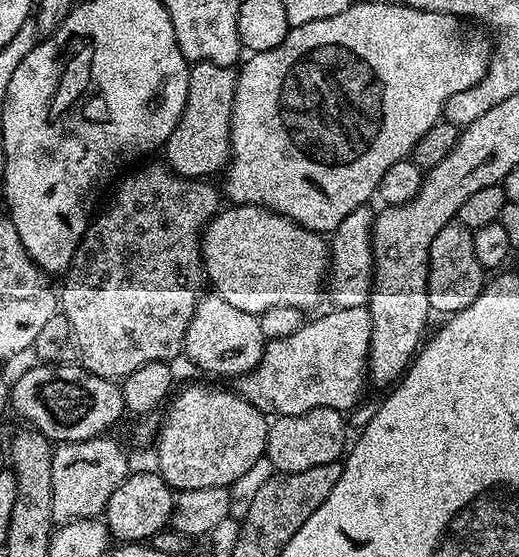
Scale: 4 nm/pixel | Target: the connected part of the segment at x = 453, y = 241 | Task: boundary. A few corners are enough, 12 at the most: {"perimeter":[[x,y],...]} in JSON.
{"perimeter":[[453,221],[434,236],[428,308],[457,314],[478,300],[486,271],[472,231]]}

